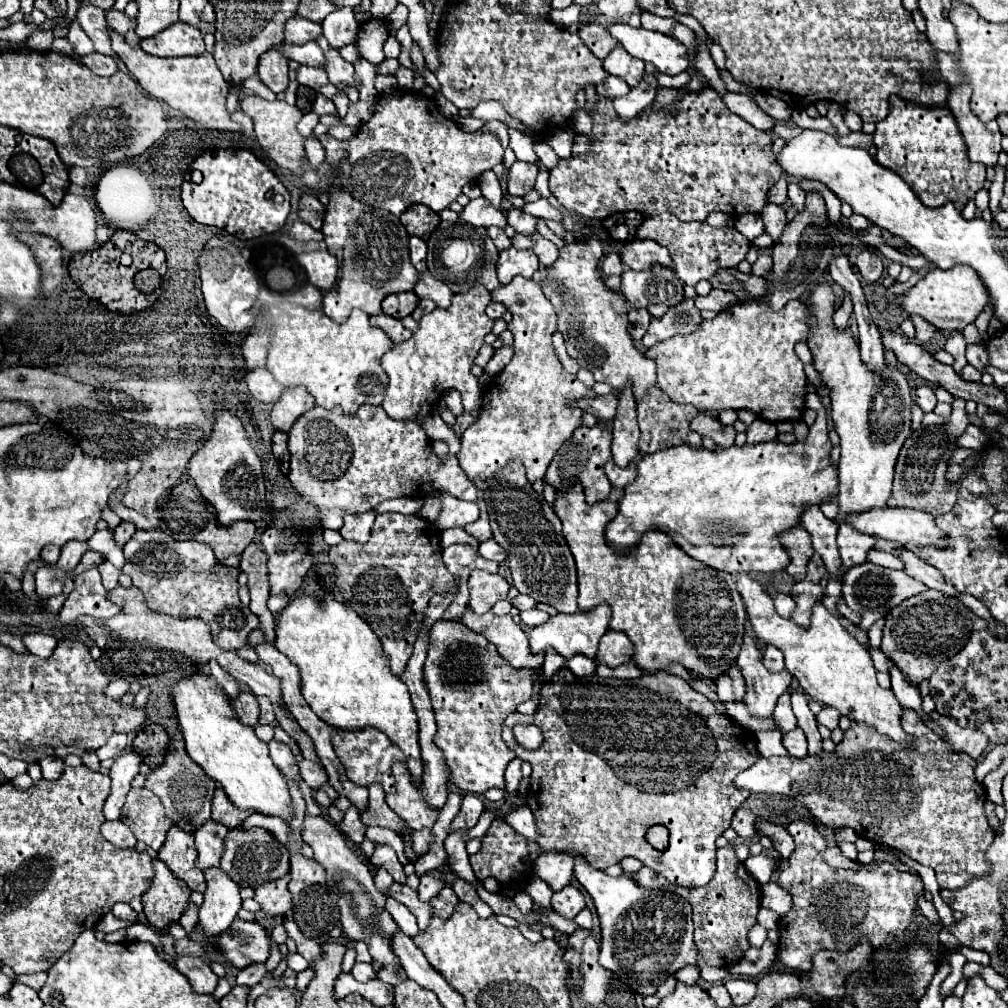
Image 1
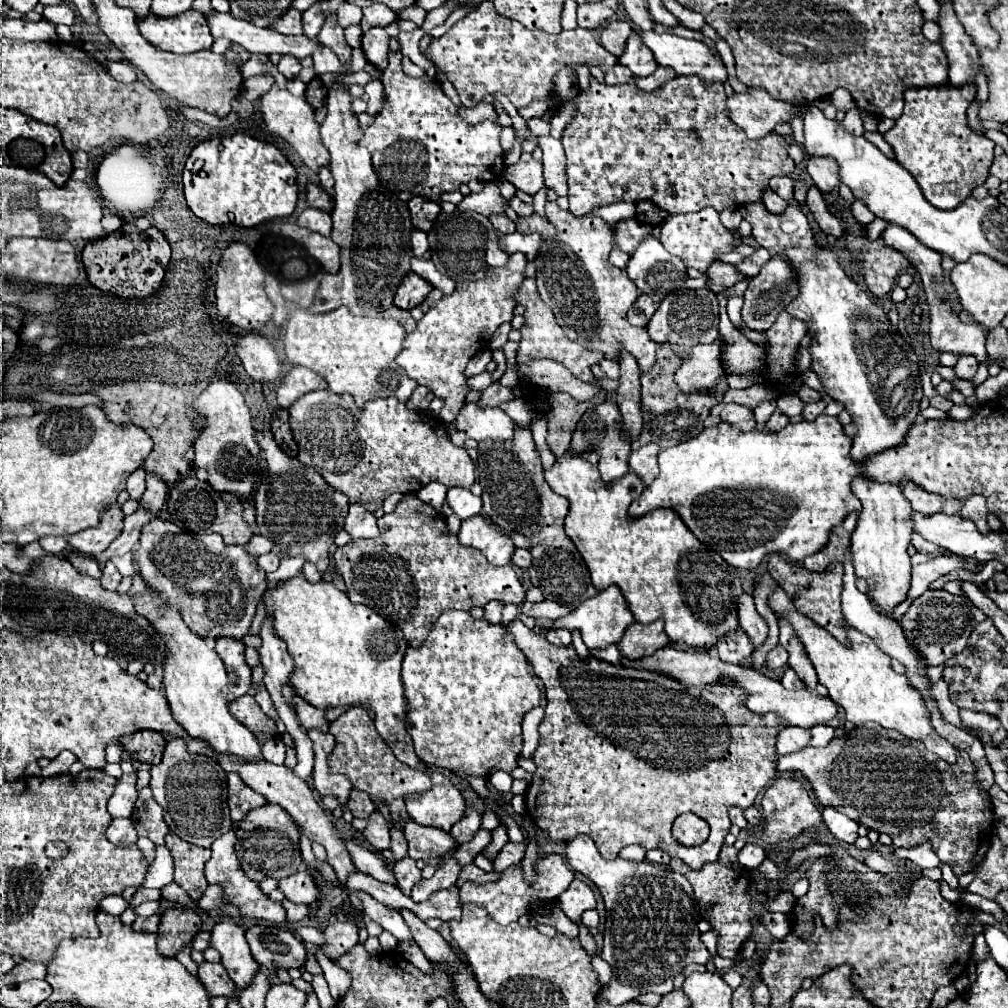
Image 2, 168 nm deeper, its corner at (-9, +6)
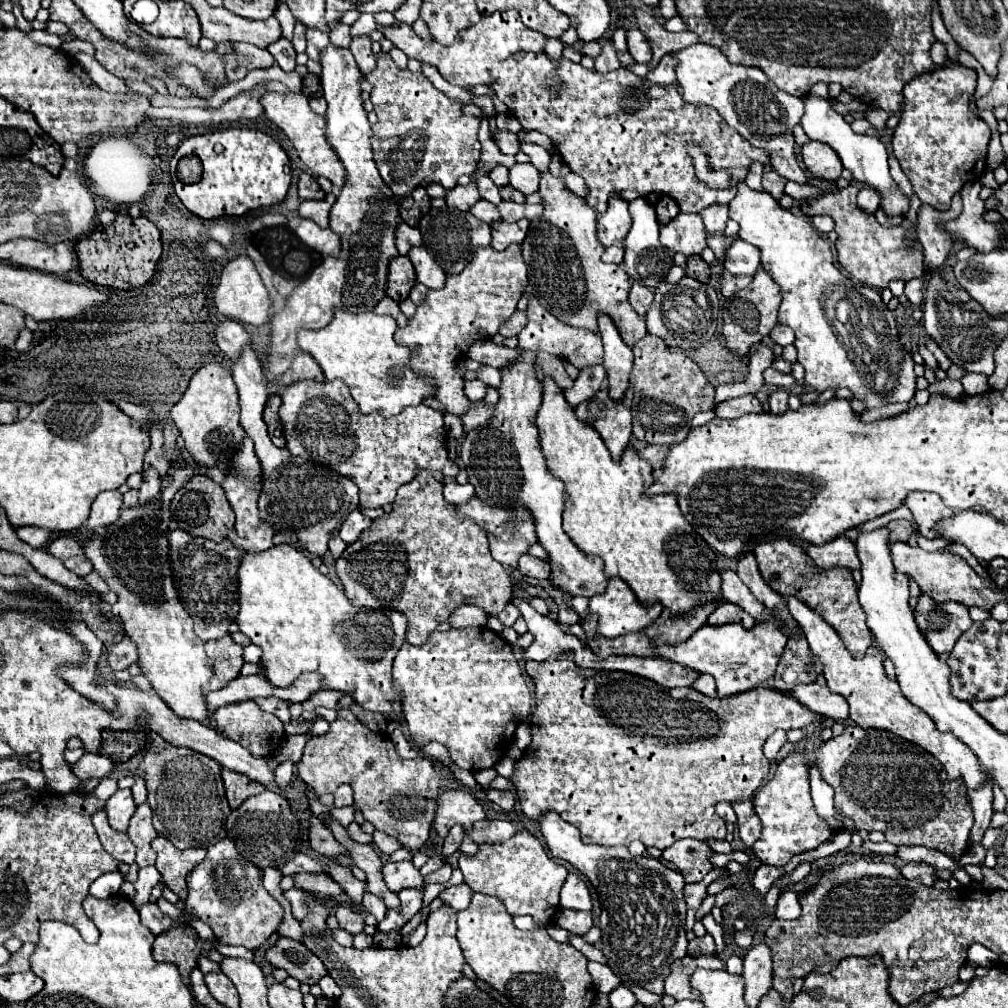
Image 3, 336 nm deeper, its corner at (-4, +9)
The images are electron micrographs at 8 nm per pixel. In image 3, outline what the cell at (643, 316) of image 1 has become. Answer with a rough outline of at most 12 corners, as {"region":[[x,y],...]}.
{"region":[[632,283],[630,305],[646,315],[652,305],[652,291],[642,283]]}

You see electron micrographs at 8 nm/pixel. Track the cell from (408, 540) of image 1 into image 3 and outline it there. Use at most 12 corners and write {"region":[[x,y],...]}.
{"region":[[432,473],[346,545],[348,601],[424,643],[460,605],[498,615],[512,577]]}

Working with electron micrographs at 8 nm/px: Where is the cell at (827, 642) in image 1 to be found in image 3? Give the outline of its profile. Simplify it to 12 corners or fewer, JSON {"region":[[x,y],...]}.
{"region":[[786,599],[850,719],[888,729],[966,787],[984,779],[976,755],[888,679],[878,647],[854,659],[806,603]]}

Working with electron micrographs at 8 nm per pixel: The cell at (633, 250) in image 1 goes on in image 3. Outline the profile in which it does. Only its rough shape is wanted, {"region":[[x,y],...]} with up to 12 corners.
{"region":[[608,203],[598,219],[598,235],[604,247],[626,239],[632,227],[628,203]]}

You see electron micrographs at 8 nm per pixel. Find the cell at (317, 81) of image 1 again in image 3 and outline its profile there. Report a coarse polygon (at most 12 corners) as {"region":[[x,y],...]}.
{"region":[[316,29],[306,31],[306,55],[320,61],[330,45],[328,35]]}

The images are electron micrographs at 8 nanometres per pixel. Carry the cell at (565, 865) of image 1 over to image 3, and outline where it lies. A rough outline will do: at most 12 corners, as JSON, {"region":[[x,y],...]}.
{"region":[[528,831],[460,857],[464,883],[550,923],[566,867]]}

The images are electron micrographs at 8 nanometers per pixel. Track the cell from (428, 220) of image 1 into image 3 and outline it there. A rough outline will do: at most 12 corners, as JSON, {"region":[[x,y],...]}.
{"region":[[424,187],[402,197],[400,215],[410,227],[418,227],[430,211],[430,197]]}

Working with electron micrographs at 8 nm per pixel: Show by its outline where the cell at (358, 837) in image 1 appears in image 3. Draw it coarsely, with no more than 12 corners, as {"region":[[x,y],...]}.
{"region":[[374,831],[374,845],[392,855],[400,843],[382,831]]}

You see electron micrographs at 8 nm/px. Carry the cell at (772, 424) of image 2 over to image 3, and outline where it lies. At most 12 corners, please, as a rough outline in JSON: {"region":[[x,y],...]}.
{"region":[[778,389],[770,395],[772,415],[788,409],[788,393]]}

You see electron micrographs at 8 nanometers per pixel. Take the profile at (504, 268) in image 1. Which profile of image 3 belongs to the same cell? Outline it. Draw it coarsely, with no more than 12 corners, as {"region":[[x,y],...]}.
{"region":[[528,219],[492,225],[492,247],[504,251],[520,245],[528,233]]}

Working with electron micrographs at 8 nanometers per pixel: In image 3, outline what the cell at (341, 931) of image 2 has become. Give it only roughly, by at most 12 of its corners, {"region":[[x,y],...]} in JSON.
{"region":[[338,907],[338,925],[356,935],[364,929],[364,915]]}

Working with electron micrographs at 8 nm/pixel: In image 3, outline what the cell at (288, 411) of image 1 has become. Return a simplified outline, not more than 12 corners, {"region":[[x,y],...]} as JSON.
{"region":[[298,353],[280,385],[302,379],[324,381],[322,369],[308,353]]}

